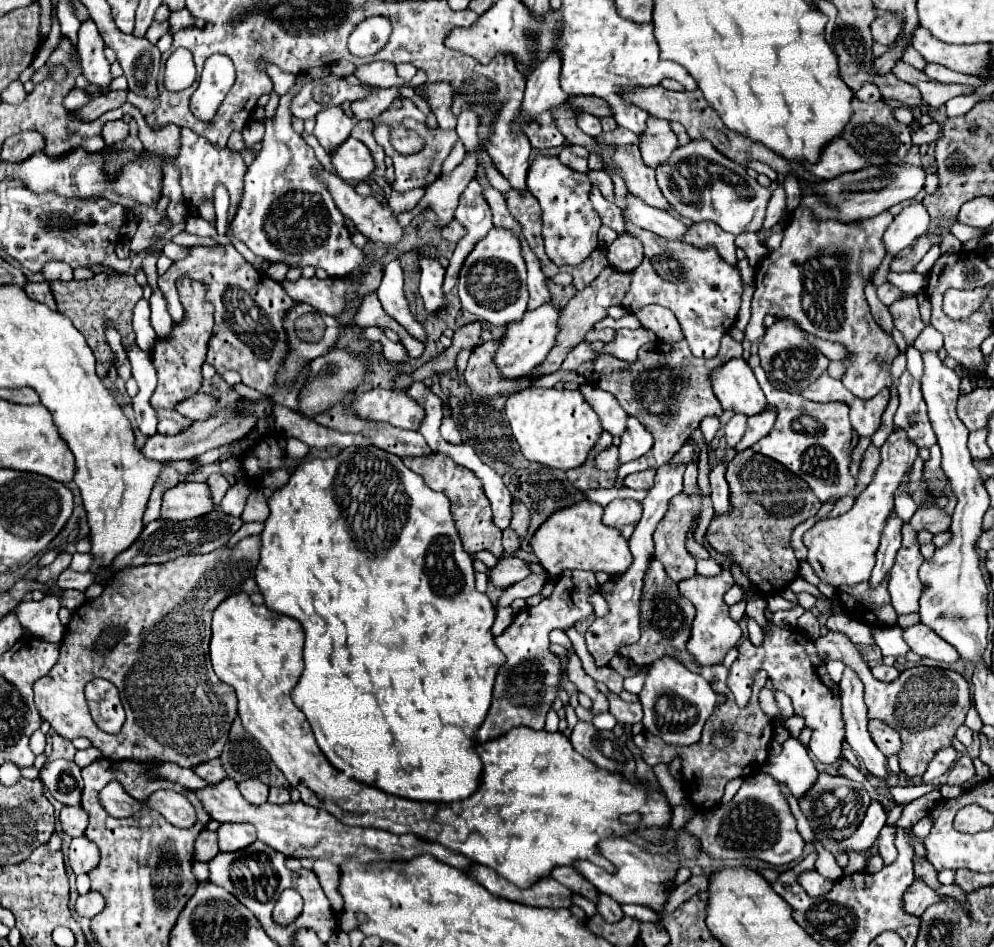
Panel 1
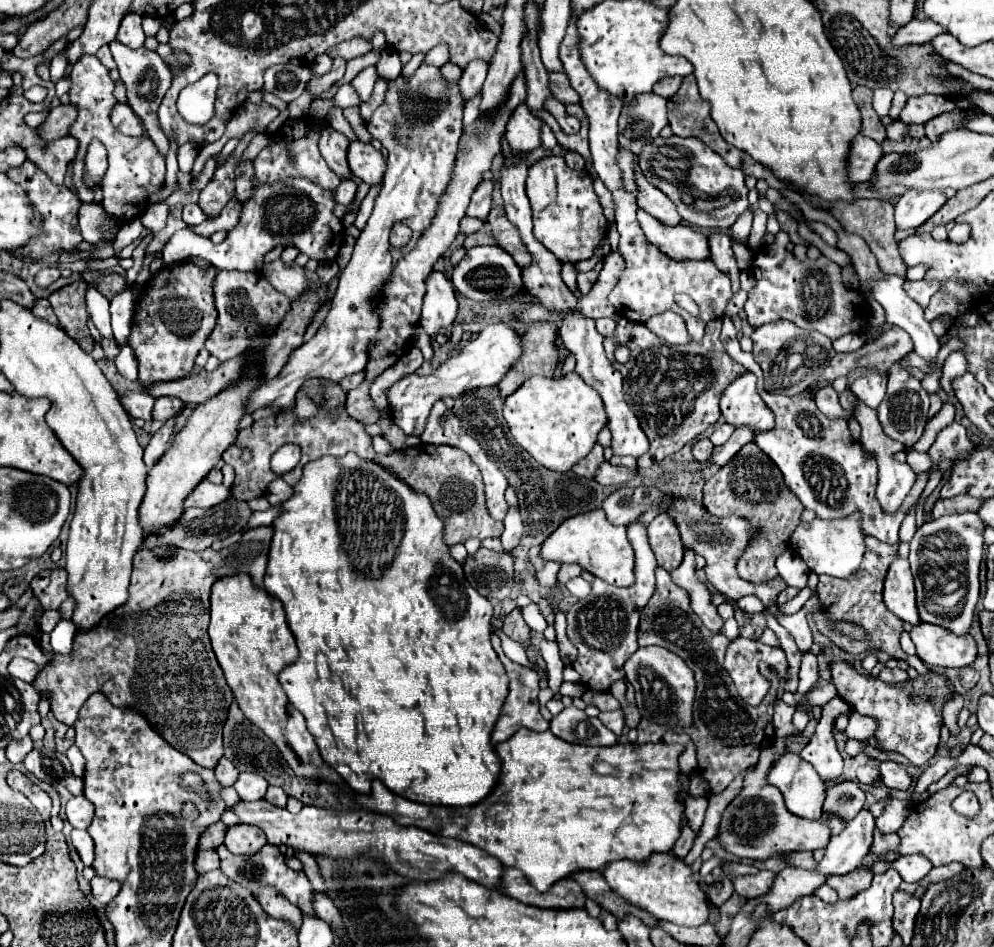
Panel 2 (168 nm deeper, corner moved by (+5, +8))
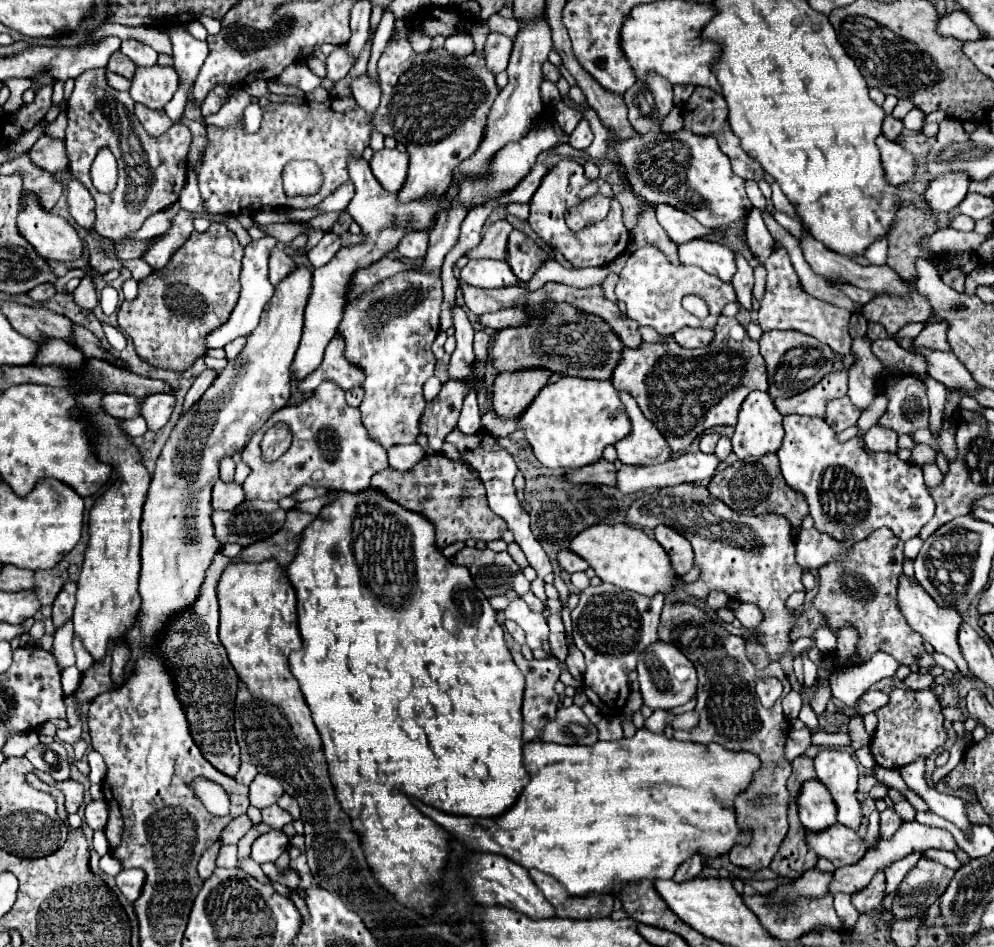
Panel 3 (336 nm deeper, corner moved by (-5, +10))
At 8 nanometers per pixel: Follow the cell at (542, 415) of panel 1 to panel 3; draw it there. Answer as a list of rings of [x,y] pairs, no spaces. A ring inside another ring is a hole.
[[[560,378],[558,382],[548,384],[540,390],[534,404],[528,406],[528,412],[524,412],[524,416],[520,420],[516,420],[516,424],[508,424],[508,420],[496,420],[496,416],[492,416],[492,412],[482,416],[482,430],[492,434],[494,438],[508,436],[516,428],[524,428],[526,440],[530,442],[536,458],[546,468],[574,470],[574,468],[582,468],[582,466],[598,462],[602,458],[602,452],[606,446],[614,446],[618,440],[626,438],[630,434],[632,424],[630,424],[630,418],[626,414],[622,400],[620,400],[620,394],[616,392],[616,388],[612,386],[610,380],[602,382],[602,380],[584,380],[584,378]]]

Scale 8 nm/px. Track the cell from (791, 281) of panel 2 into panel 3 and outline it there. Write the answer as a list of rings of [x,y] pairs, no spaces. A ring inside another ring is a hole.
[[[776,248],[768,260],[764,262],[764,268],[768,272],[766,278],[766,292],[760,300],[758,310],[758,324],[762,330],[798,330],[802,334],[810,334],[822,344],[828,344],[836,354],[848,354],[850,352],[850,334],[848,334],[848,320],[850,312],[836,308],[832,304],[826,304],[822,300],[812,298],[804,292],[804,288],[798,282],[798,276],[790,264],[788,252],[784,248]]]

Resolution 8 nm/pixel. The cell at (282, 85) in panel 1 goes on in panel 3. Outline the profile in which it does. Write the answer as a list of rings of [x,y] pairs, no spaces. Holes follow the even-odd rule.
[[[290,64],[288,68],[284,68],[284,72],[278,78],[280,78],[280,82],[286,82],[290,86],[304,90],[306,94],[320,86],[320,78],[316,74],[312,74],[308,66],[300,66],[300,64]]]

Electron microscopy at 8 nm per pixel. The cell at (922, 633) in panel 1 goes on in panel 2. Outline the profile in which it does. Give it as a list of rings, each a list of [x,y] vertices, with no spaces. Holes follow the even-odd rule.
[[[920,622],[912,626],[910,638],[916,646],[916,656],[930,666],[962,668],[976,658],[976,644],[970,634],[956,636],[940,626]]]

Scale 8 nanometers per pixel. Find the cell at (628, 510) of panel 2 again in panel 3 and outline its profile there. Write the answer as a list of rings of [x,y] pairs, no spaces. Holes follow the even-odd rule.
[[[678,484],[652,494],[642,494],[636,498],[632,508],[628,510],[628,522],[640,528],[656,528],[660,524],[670,526],[678,534],[690,540],[694,548],[694,566],[700,568],[700,576],[696,582],[686,584],[686,592],[696,600],[706,600],[712,590],[720,590],[728,594],[732,600],[756,604],[762,612],[762,622],[750,628],[750,636],[746,638],[746,656],[758,668],[766,668],[770,662],[778,662],[790,648],[790,630],[794,626],[794,610],[786,608],[786,600],[792,592],[804,592],[802,586],[802,568],[794,560],[794,532],[790,522],[780,514],[758,514],[758,516],[744,516],[730,510],[726,504],[716,500],[706,486],[702,484]]]

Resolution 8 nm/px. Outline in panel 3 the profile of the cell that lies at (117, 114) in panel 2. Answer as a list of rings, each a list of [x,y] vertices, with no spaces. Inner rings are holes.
[[[136,104],[136,118],[142,122],[146,132],[152,136],[160,136],[172,126],[172,120],[168,118],[164,110],[152,110],[142,104]]]

